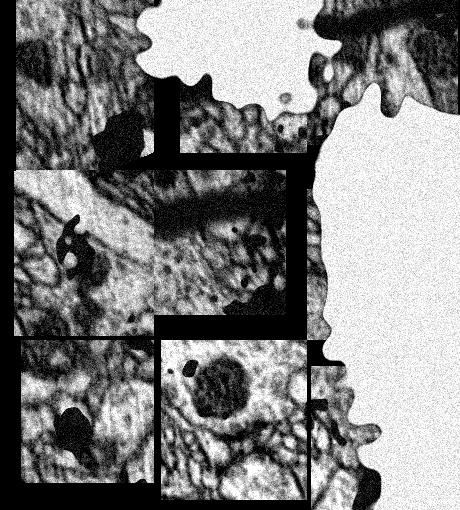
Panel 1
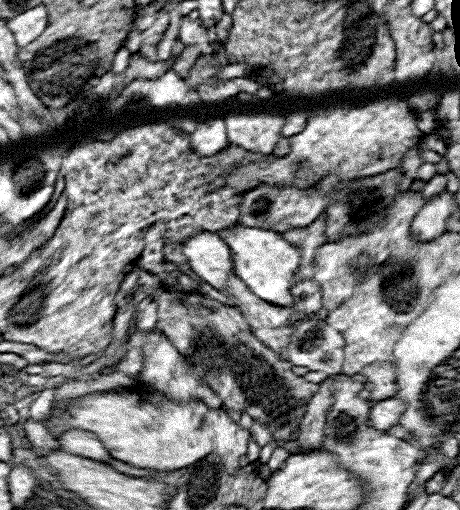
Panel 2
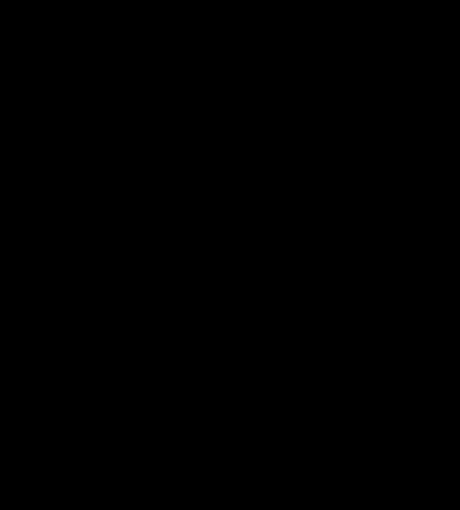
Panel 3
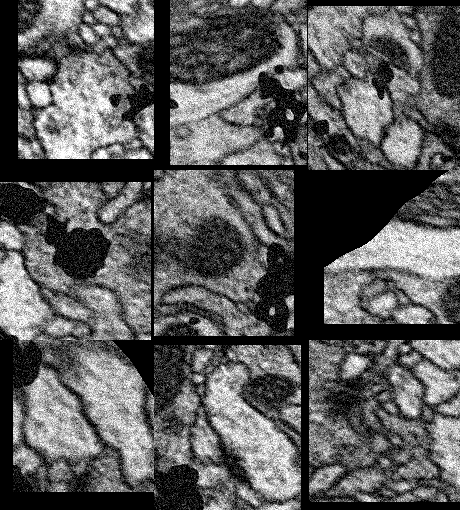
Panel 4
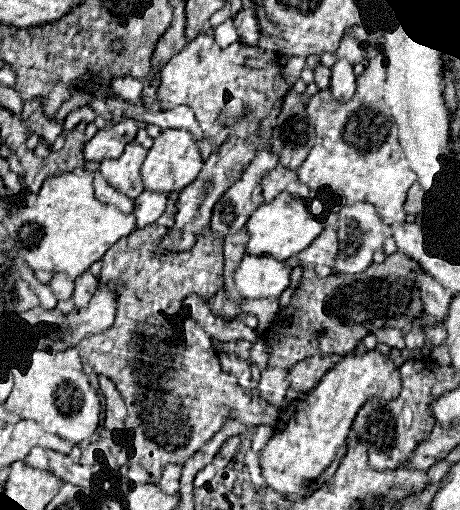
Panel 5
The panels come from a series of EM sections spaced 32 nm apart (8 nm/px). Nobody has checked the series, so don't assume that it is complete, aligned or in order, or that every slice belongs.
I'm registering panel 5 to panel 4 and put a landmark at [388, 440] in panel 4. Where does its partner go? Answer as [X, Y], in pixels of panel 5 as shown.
[55, 139]

